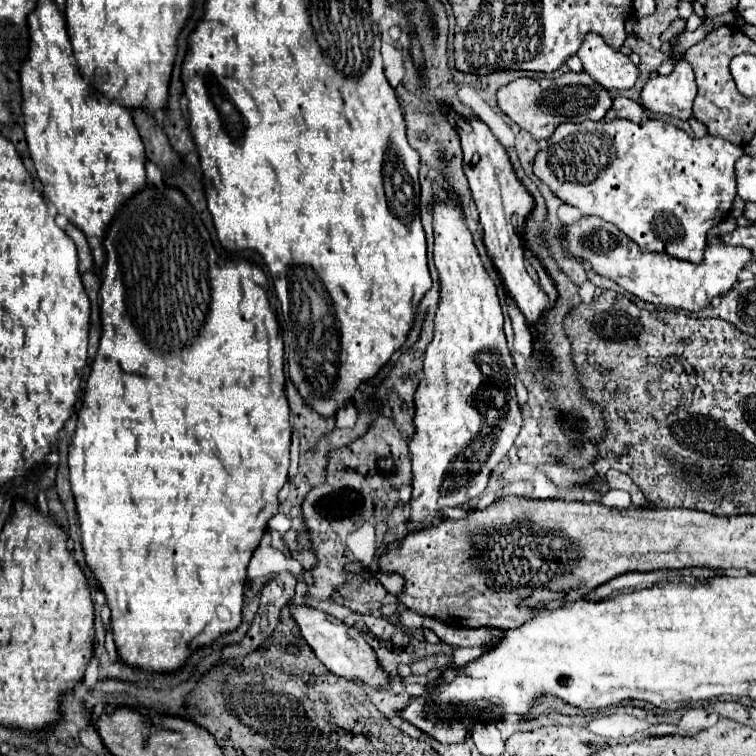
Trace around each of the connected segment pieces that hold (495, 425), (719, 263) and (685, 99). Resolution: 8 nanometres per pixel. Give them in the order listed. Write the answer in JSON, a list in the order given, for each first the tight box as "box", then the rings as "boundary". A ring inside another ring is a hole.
[{"box":[406,198,522,534],"boundary":[[[456,198],[436,200],[434,206],[434,264],[440,274],[440,306],[436,312],[434,340],[424,358],[424,378],[416,390],[416,434],[410,442],[412,454],[412,498],[406,534],[418,532],[420,526],[432,526],[442,520],[446,506],[462,506],[486,490],[488,478],[498,462],[508,454],[514,438],[522,426],[522,414],[514,392],[514,362],[506,346],[502,330],[502,310],[498,302],[496,284],[482,266],[472,234],[466,226],[460,208],[454,208]]]},{"box":[564,216,752,312],"boundary":[[[584,216],[576,224],[566,226],[564,246],[570,256],[588,260],[598,274],[612,278],[616,284],[636,294],[640,300],[684,308],[690,312],[698,312],[710,306],[712,298],[728,292],[738,282],[738,272],[752,260],[752,252],[748,248],[728,246],[720,242],[708,244],[704,264],[684,262],[658,252],[644,254],[640,252],[638,244],[634,244],[622,230],[596,216]]]},{"box":[642,60,696,120],"boundary":[[[688,60],[674,64],[668,76],[654,76],[642,88],[644,108],[654,114],[688,120],[692,116],[692,102],[696,96],[696,80]]]}]

